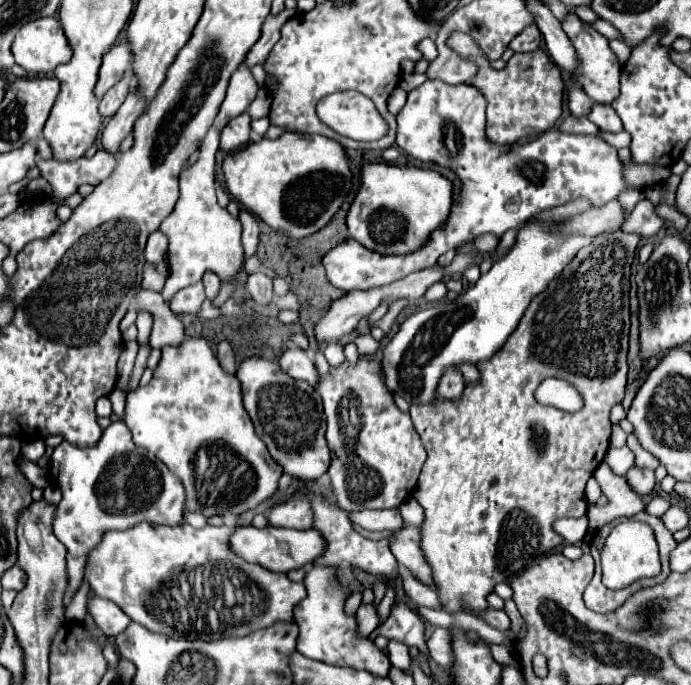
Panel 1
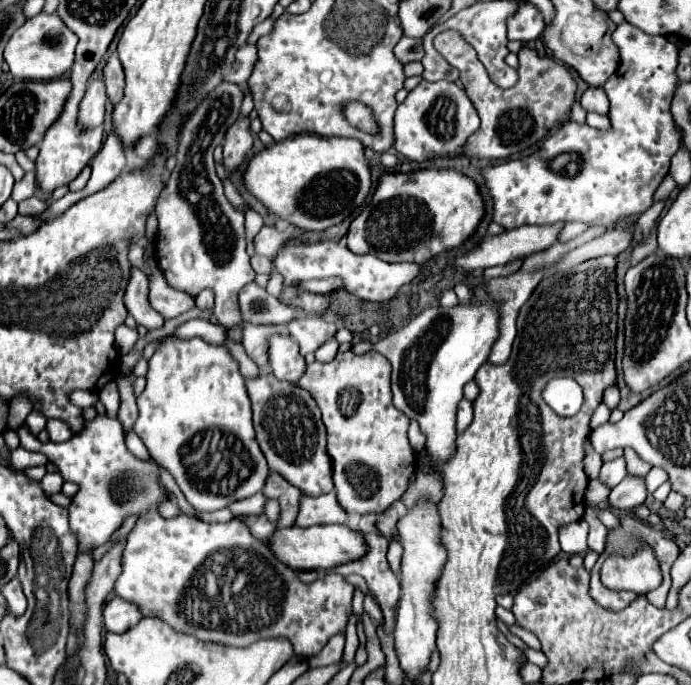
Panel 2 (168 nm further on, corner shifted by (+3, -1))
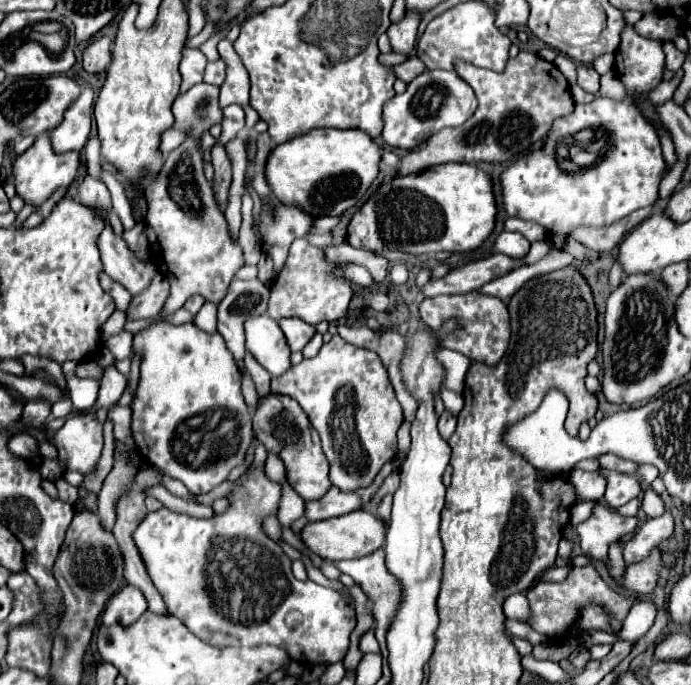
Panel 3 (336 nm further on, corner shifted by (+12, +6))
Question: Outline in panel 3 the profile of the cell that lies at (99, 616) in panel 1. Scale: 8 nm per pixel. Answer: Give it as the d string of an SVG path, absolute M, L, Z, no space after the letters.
M124 586L120 592L116 592L104 612L102 612L102 624L104 626L112 626L112 624L132 624L136 622L142 612L146 610L146 600L142 596L142 592L138 588L132 586Z

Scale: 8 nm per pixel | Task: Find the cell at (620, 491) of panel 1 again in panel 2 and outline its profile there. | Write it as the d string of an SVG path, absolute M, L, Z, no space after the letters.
M589 481L589 487L585 491L585 501L587 503L595 503L595 505L605 505L609 497L609 487L601 487L601 483Z

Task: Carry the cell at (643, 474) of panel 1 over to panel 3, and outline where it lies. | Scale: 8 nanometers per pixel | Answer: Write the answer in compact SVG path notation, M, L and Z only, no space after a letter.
M606 470L606 480L608 480L608 486L606 486L604 500L610 508L620 508L628 500L640 496L640 482L636 476Z

